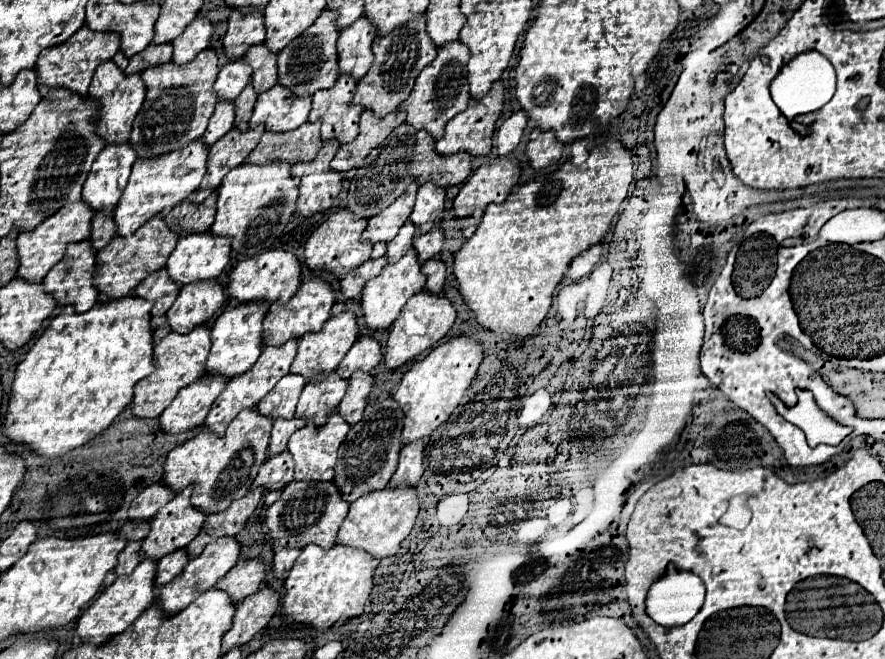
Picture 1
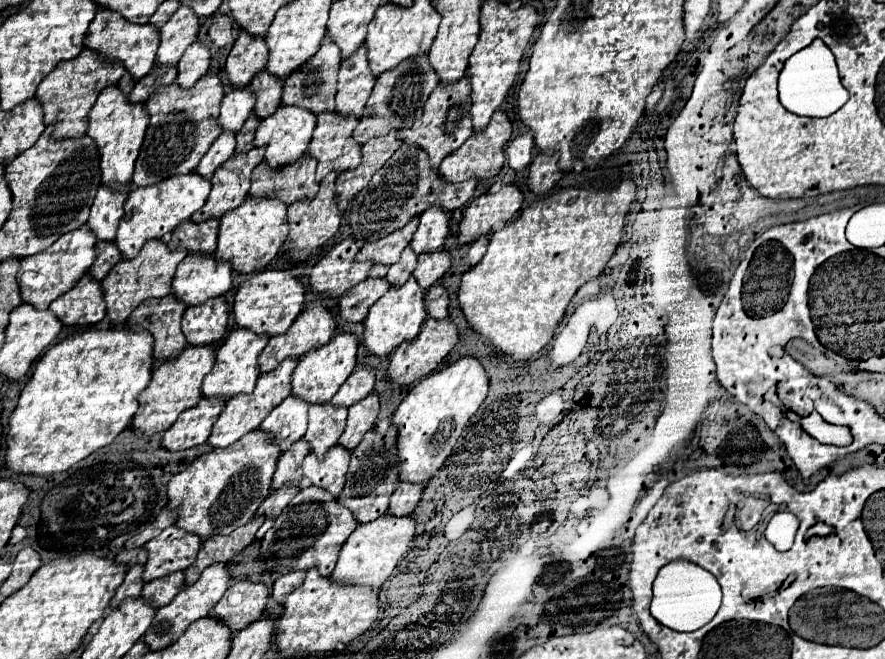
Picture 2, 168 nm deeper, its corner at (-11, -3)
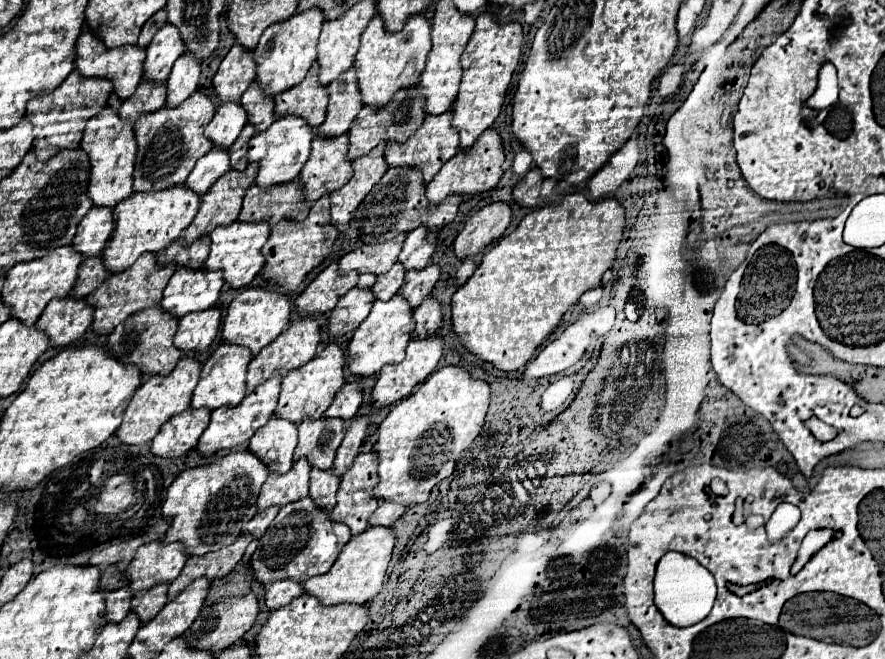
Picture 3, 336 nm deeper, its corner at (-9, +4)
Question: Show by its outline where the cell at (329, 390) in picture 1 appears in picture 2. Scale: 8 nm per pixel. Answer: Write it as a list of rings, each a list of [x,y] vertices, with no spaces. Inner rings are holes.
[[[310,405],[308,431],[304,439],[310,443],[312,453],[322,459],[330,447],[334,447],[346,427],[346,409],[334,409],[326,405]]]

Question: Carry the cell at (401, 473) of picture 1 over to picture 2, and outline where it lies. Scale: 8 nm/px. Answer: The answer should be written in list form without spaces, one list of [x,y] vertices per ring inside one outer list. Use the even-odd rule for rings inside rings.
[[[398,483],[394,495],[390,497],[388,513],[394,517],[406,517],[414,513],[420,497],[422,497],[424,485],[412,485],[412,483]]]

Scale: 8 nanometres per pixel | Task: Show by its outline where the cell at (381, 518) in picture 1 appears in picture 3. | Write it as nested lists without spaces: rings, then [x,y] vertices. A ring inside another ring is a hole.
[[[392,526],[366,528],[362,534],[356,534],[348,540],[348,544],[342,548],[340,556],[336,558],[334,566],[326,574],[306,580],[304,590],[312,596],[318,596],[324,604],[338,604],[338,602],[364,604],[364,602],[370,602],[382,588],[394,544],[396,544],[396,532],[392,530]]]

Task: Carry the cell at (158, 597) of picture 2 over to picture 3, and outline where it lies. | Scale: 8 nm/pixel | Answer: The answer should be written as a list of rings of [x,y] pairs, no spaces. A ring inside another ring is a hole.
[[[164,582],[158,588],[152,586],[148,590],[134,594],[132,612],[136,612],[142,622],[148,622],[166,606],[166,602],[168,602],[168,584]]]

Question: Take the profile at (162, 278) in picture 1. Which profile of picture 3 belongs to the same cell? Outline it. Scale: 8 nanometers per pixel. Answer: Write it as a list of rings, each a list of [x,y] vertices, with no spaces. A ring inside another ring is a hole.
[[[158,304],[146,310],[140,310],[126,318],[114,332],[108,336],[110,352],[124,364],[138,364],[146,374],[168,374],[174,370],[182,352],[174,346],[178,318],[170,318],[170,314],[162,314]]]

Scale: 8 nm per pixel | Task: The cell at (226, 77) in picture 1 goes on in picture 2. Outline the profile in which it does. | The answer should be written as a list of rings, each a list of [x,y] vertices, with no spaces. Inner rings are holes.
[[[248,87],[244,89],[234,89],[230,91],[220,105],[220,117],[218,117],[218,125],[224,131],[232,131],[238,133],[244,125],[244,121],[252,115],[254,109],[254,97],[252,91]]]

